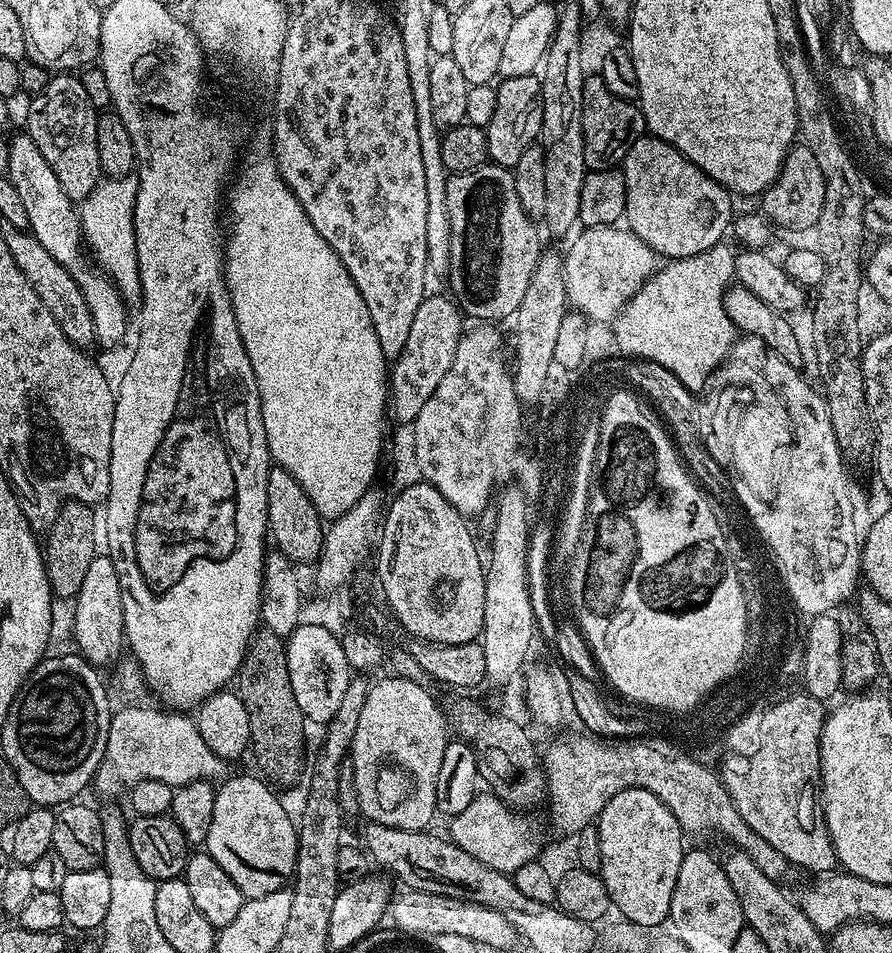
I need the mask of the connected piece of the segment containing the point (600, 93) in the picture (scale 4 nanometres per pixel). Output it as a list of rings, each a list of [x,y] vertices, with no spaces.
[[[598,74],[585,79],[582,90],[582,134],[584,135],[584,161],[589,170],[597,172],[607,168],[619,169],[626,154],[638,138],[645,135],[644,111],[639,103],[610,94],[606,82]]]

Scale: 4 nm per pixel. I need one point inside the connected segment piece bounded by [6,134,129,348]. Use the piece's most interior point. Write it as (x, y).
(54, 219)

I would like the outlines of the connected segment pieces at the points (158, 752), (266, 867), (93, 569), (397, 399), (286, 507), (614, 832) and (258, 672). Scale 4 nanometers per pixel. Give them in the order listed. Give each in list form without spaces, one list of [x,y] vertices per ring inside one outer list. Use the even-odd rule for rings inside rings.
[[[124,708],[113,711],[110,722],[110,734],[106,738],[106,754],[100,768],[96,771],[94,788],[104,796],[123,797],[135,784],[143,780],[157,780],[173,786],[179,786],[195,780],[215,781],[215,776],[225,775],[226,761],[218,758],[202,742],[202,734],[196,729],[195,719],[180,710],[163,710],[156,708]]]
[[[259,775],[230,776],[223,781],[224,785],[216,788],[206,851],[230,878],[234,878],[234,886],[242,890],[244,897],[262,898],[293,879],[299,846],[297,825],[293,817],[292,820],[288,817],[283,802]]]
[[[98,554],[91,560],[89,569],[82,578],[82,588],[74,598],[72,606],[74,606],[72,628],[79,655],[95,668],[115,665],[123,655],[121,652],[124,651],[126,641],[121,583],[111,556]]]
[[[425,295],[422,306],[418,306],[418,314],[414,314],[402,354],[398,354],[398,358],[390,364],[386,412],[404,426],[411,425],[418,418],[418,410],[426,406],[430,394],[438,390],[438,382],[446,378],[446,370],[450,370],[458,342],[466,331],[465,317],[455,299],[445,296]]]
[[[275,466],[269,467],[268,485],[266,486],[266,506],[268,507],[268,531],[275,551],[280,552],[296,566],[311,565],[320,559],[320,551],[324,545],[325,525],[314,510],[310,498],[306,498],[306,490],[286,474],[286,470]]]
[[[627,788],[600,812],[594,827],[598,830],[598,838],[602,846],[602,866],[598,875],[604,879],[606,890],[612,899],[612,908],[620,911],[625,921],[638,926],[661,926],[670,914],[670,898],[674,898],[674,882],[678,882],[678,870],[682,866],[682,858],[686,851],[686,837],[681,832],[674,814],[650,790]]]
[[[259,627],[252,635],[236,675],[236,691],[249,715],[250,750],[258,757],[259,771],[273,785],[290,786],[296,783],[304,768],[306,721],[290,683],[287,645],[266,627]]]

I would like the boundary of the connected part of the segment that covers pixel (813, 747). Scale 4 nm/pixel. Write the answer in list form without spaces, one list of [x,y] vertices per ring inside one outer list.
[[[793,694],[772,704],[761,714],[744,720],[741,733],[744,748],[736,748],[724,756],[718,767],[720,781],[726,786],[734,806],[738,806],[738,814],[746,818],[746,826],[754,830],[754,834],[766,838],[770,846],[788,859],[789,865],[805,868],[808,872],[828,874],[837,867],[836,851],[824,821],[824,813],[818,803],[820,788],[820,735],[824,729],[826,704],[807,694]]]

